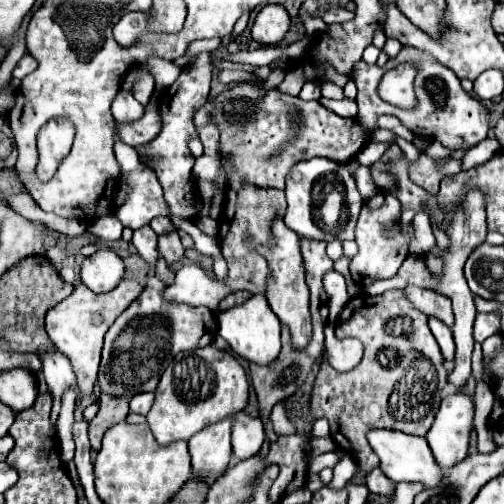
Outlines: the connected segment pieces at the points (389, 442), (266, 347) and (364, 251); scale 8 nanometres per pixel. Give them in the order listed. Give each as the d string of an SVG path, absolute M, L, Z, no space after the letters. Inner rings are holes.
M380 428L380 430L368 432L368 442L380 458L380 470L396 484L398 482L420 482L420 484L424 484L424 488L434 488L434 486L442 484L446 478L446 472L440 468L426 438L422 438L422 436L412 436L412 434L404 434L398 430Z
M254 294L246 302L218 312L218 334L238 356L246 358L248 362L268 364L280 352L280 320L270 310L270 304L262 294Z
M376 194L374 198L366 200L358 218L356 226L356 242L358 242L358 254L350 262L350 276L356 284L362 288L370 286L374 280L386 280L392 278L404 258L408 256L408 244L412 240L412 228L408 234L402 234L400 224L396 224L400 218L400 202L392 198L392 194ZM396 224L394 232L388 232L386 226Z

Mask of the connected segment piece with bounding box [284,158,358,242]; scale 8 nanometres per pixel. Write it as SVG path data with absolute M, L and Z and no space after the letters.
M312 158L312 160L304 160L298 162L292 168L292 174L288 174L288 182L286 182L286 216L284 216L284 224L294 230L298 236L306 238L306 240L318 240L318 242L332 242L334 236L328 234L324 236L324 230L320 230L316 226L316 202L314 202L314 192L316 190L324 190L326 184L340 184L344 188L344 192L358 192L356 182L352 178L352 174L344 168L338 166L334 162L328 162L326 158Z

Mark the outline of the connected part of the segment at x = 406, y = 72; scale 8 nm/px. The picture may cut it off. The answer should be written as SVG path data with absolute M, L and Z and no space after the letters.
M410 62L396 66L394 70L388 70L378 84L380 98L392 106L414 110L416 108L416 94L412 82L414 78L416 78L416 66L410 66Z

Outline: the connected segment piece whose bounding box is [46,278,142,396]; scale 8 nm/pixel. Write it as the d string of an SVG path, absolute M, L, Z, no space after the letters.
M124 278L112 292L106 294L94 294L86 284L80 282L76 284L74 294L68 296L68 300L62 300L56 308L52 308L46 314L46 332L54 342L56 350L60 350L72 362L82 396L92 394L94 382L98 378L98 366L100 366L100 354L102 354L102 342L106 330L130 306L130 302L140 296L140 292L142 286L136 280L128 280L128 278Z

